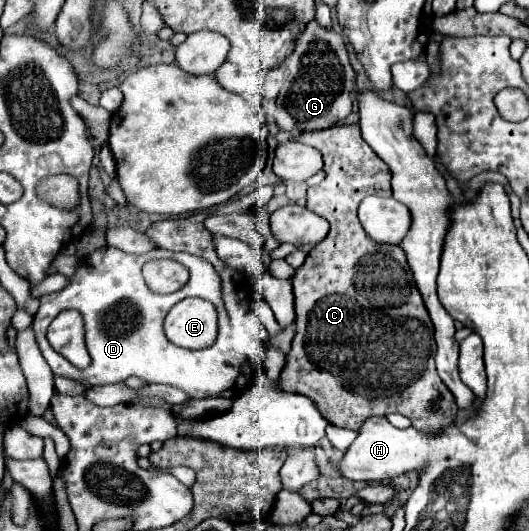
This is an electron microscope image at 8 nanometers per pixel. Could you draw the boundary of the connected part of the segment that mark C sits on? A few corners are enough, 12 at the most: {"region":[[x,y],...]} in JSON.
{"region":[[357,124],[297,136],[331,224],[293,276],[281,390],[333,426],[457,404],[401,248],[357,206],[391,172]]}

